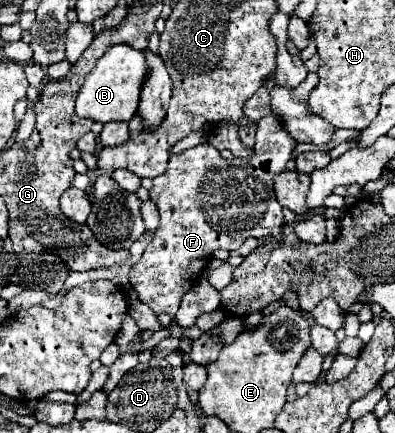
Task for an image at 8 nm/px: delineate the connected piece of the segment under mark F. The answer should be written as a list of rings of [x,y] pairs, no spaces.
[[[274,115],[260,119],[252,157],[228,161],[218,149],[204,143],[172,155],[168,169],[154,177],[150,201],[158,207],[160,225],[128,277],[140,301],[156,315],[176,315],[182,295],[190,291],[194,277],[204,271],[204,261],[216,249],[236,251],[248,237],[284,243],[284,217],[274,197],[274,177],[286,171],[296,143],[276,119]]]

